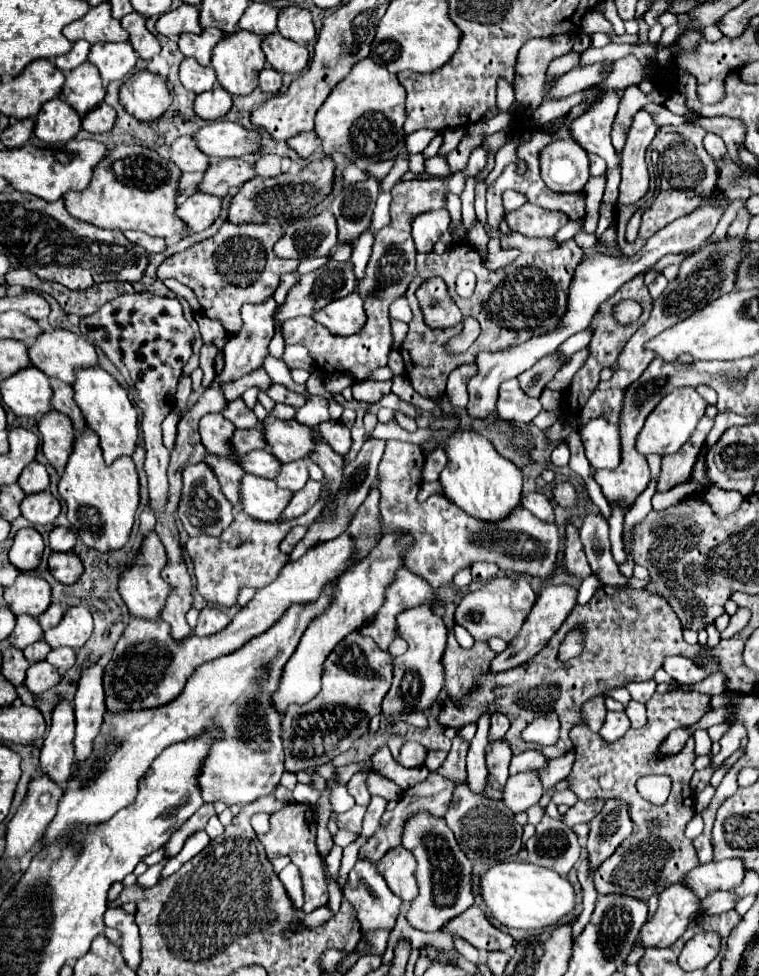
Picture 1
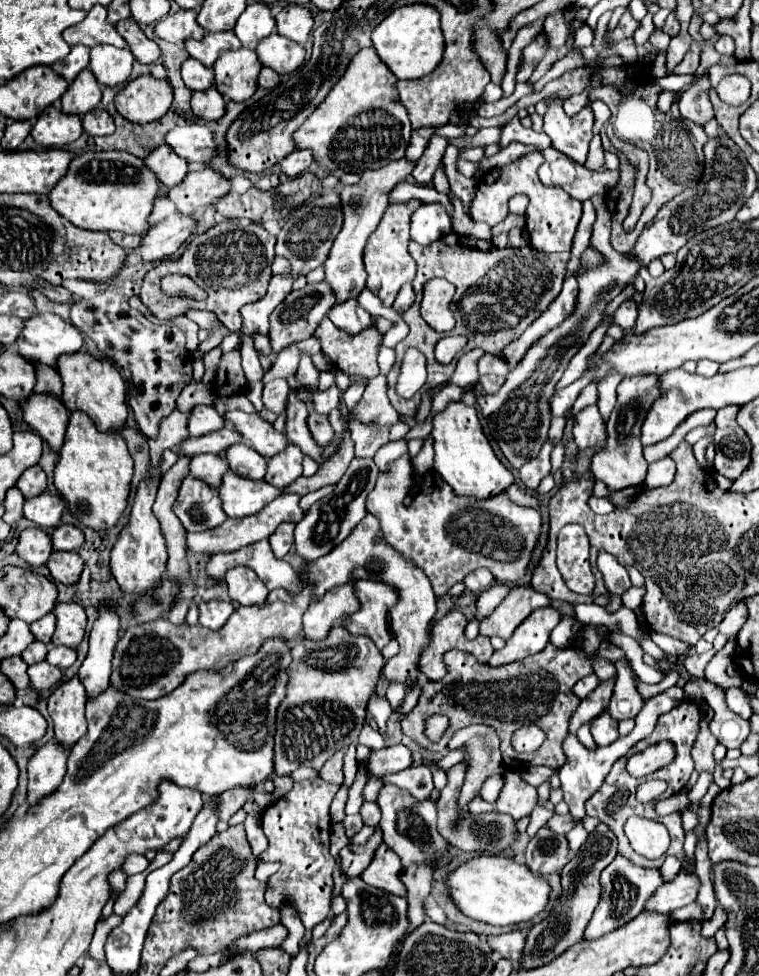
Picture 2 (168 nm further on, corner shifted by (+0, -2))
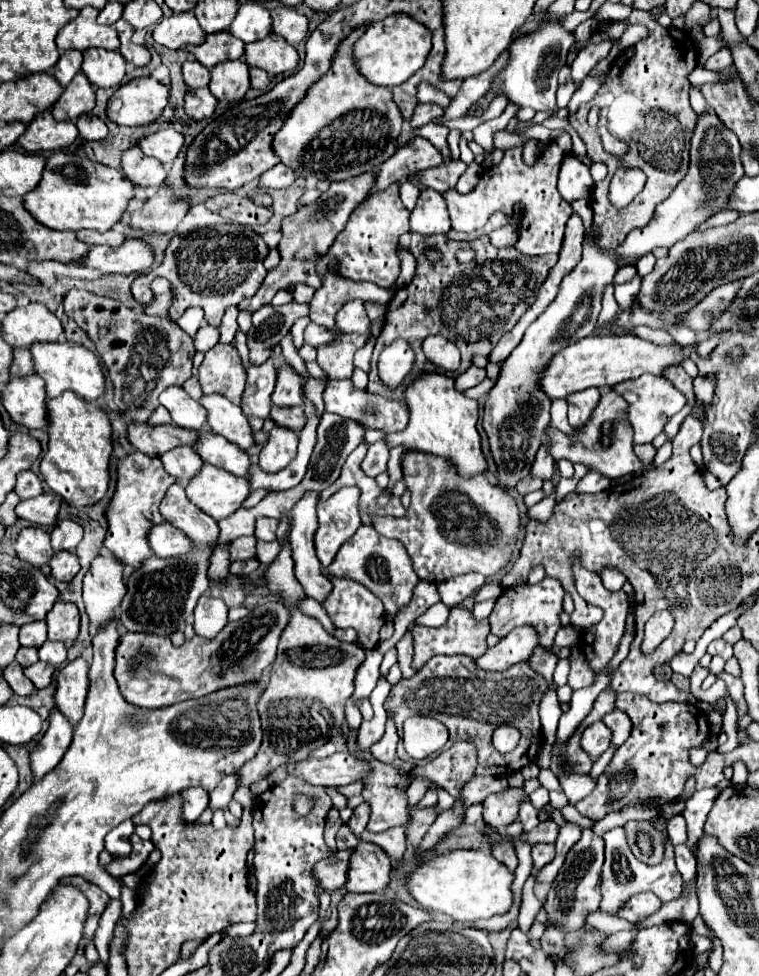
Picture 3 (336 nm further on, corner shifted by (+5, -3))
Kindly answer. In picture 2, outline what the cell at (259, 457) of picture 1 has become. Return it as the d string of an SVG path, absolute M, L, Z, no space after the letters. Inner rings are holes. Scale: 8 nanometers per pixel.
M242 442L226 448L224 458L228 460L230 470L238 476L262 480L266 474L266 458Z

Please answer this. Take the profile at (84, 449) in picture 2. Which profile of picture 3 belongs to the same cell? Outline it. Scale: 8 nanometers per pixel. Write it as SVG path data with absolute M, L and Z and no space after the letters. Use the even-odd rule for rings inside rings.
M71 391L47 401L49 409L49 451L41 459L41 475L49 489L71 507L89 507L101 501L109 489L109 459L113 453L111 423L95 403L77 399Z

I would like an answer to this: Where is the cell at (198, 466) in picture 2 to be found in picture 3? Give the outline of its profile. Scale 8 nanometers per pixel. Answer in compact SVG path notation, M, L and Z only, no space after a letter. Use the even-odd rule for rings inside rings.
M177 447L175 451L167 451L161 461L165 471L173 475L181 485L187 485L203 467L201 457L191 447Z

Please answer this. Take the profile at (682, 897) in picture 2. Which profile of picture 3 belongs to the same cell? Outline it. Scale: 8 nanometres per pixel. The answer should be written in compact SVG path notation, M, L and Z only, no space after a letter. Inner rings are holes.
M651 891L649 893L637 893L629 899L629 903L625 903L625 907L621 909L621 919L627 919L631 923L639 923L643 921L645 917L653 915L659 911L661 907L661 899L657 895L653 895Z

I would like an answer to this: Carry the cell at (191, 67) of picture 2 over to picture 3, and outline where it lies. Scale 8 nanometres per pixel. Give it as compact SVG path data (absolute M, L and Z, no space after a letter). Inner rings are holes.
M187 59L183 63L183 77L185 77L187 87L191 87L191 89L209 85L209 69L201 67L201 63L197 63L195 59Z

